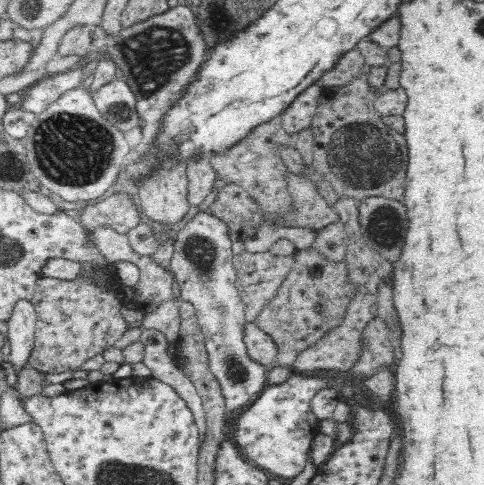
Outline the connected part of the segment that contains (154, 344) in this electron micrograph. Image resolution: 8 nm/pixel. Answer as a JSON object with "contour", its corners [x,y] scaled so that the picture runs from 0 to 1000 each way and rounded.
{"contour":[[[295,676],[289,705],[302,724],[295,748],[312,763],[312,775],[335,784],[341,792],[353,792],[370,808],[372,819],[388,831],[388,839],[399,849],[405,880],[409,880],[409,905],[415,913],[421,911],[428,870],[419,825],[395,779],[364,753],[347,730],[349,699],[331,680]]]}

